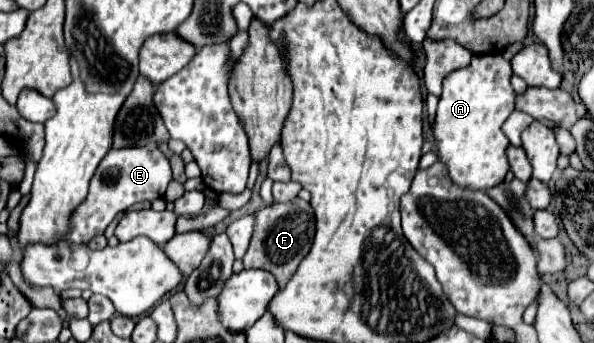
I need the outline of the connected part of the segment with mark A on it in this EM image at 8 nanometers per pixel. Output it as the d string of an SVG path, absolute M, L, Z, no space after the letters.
M484 54L484 56L472 56L472 62L466 68L460 68L448 74L448 78L444 78L436 120L432 124L432 134L438 148L438 160L446 164L450 180L462 190L486 192L504 182L508 174L508 160L506 160L508 138L502 132L502 124L514 110L516 92L510 84L510 74L512 74L510 60L506 60L502 54Z

